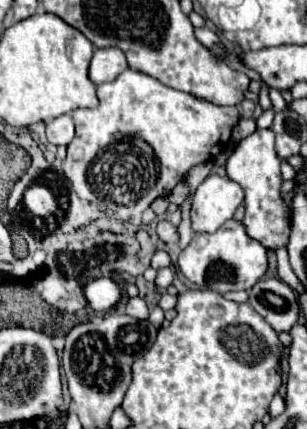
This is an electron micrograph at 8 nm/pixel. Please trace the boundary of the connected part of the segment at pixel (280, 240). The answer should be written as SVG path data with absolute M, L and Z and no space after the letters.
M256 129L248 137L244 137L234 153L230 155L226 163L228 177L244 189L244 205L246 205L246 217L244 225L250 237L258 239L266 249L276 249L276 247L286 247L288 245L288 235L290 235L290 219L286 215L286 207L280 195L280 159L274 149L274 131L270 129Z

